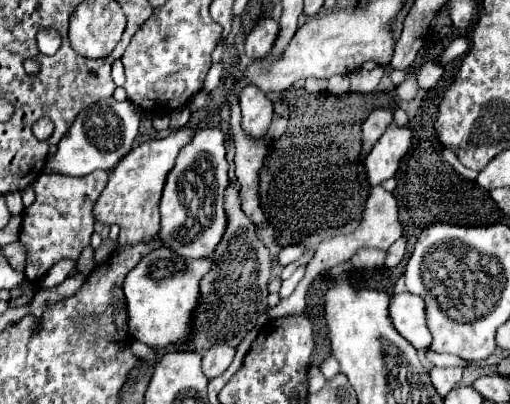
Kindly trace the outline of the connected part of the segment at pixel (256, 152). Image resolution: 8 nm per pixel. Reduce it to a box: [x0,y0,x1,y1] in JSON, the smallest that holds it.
[230,105,266,225]

